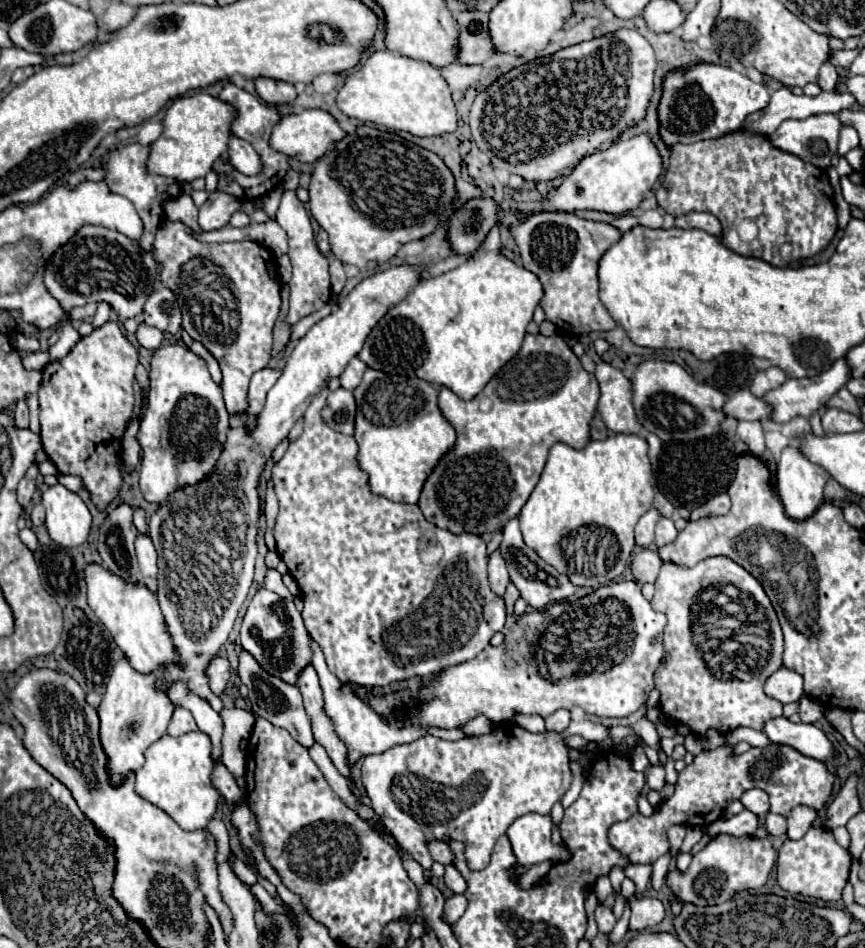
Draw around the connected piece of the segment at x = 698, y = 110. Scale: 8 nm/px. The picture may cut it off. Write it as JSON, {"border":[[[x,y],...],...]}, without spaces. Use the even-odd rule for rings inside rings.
{"border":[[[698,61],[688,67],[672,69],[664,75],[662,97],[658,103],[660,139],[666,147],[696,143],[738,131],[748,115],[768,107],[770,91],[764,83],[748,79],[728,65]]]}

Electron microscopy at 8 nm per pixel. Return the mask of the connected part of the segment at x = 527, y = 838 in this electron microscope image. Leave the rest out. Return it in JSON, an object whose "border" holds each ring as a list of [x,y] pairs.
{"border":[[[526,813],[524,817],[518,817],[508,827],[506,833],[512,843],[516,863],[530,867],[548,859],[554,859],[558,863],[568,861],[570,859],[568,849],[554,845],[550,833],[552,833],[550,817],[540,817],[538,813]]]}

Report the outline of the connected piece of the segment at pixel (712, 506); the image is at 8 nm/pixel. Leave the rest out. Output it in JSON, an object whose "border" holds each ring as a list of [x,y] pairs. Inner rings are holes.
{"border":[[[720,493],[716,497],[712,497],[708,503],[704,503],[702,507],[696,507],[690,515],[690,519],[700,519],[700,517],[708,517],[708,515],[724,515],[730,509],[730,497],[728,493]]]}

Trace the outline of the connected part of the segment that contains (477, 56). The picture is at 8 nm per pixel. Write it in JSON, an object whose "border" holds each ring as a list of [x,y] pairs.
{"border":[[[462,11],[456,13],[456,21],[460,25],[460,63],[480,65],[500,51],[494,47],[488,29],[488,13],[482,11]]]}

